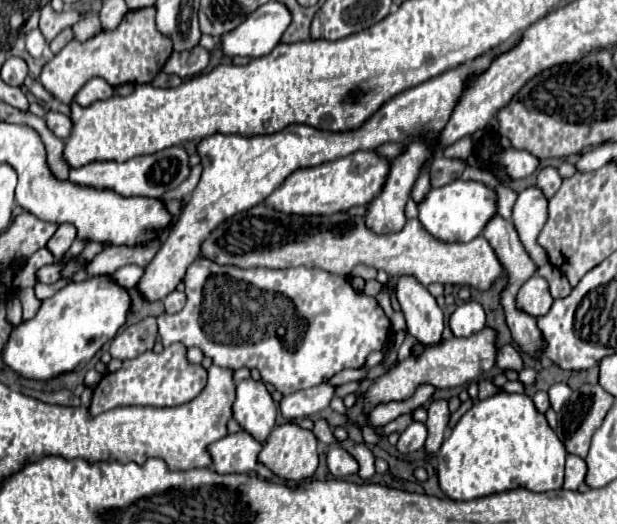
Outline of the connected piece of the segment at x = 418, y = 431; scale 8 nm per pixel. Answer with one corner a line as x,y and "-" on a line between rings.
411,422
411,426
399,436
397,450
399,450
401,454
417,452
417,450
423,448
425,438
427,438
427,426
425,426
423,422

